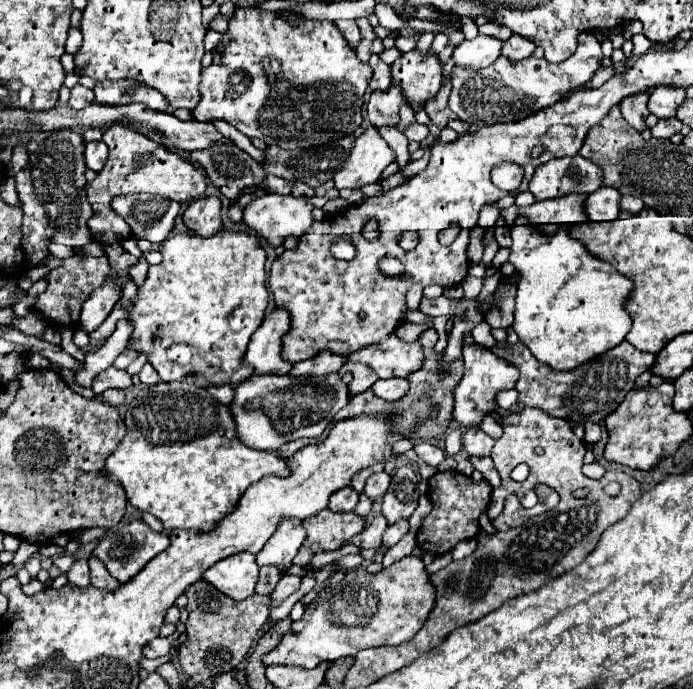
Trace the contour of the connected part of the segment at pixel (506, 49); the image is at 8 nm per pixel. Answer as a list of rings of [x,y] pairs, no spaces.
[[[512,35],[508,41],[504,41],[502,55],[506,55],[510,61],[522,61],[522,59],[530,57],[534,53],[534,49],[536,49],[536,45],[532,45],[532,41],[528,41],[526,37]]]

